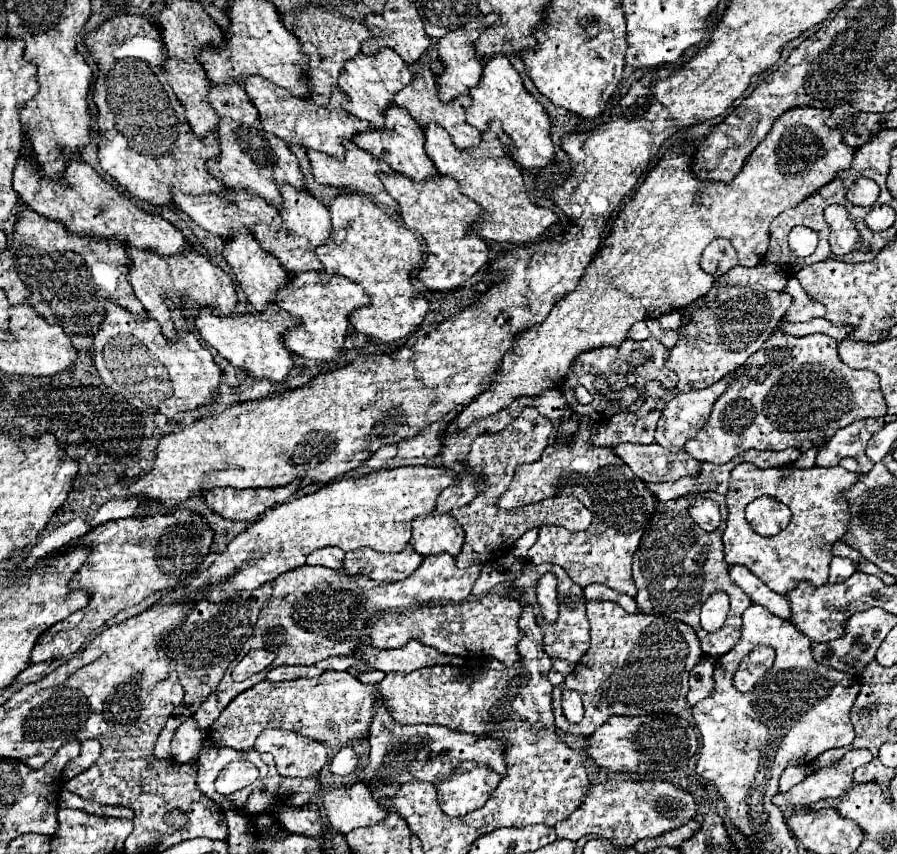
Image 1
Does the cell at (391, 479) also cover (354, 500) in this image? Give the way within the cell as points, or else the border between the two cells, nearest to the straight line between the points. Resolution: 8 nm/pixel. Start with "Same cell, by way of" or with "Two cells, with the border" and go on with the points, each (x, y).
Same cell, by way of (379, 500)

